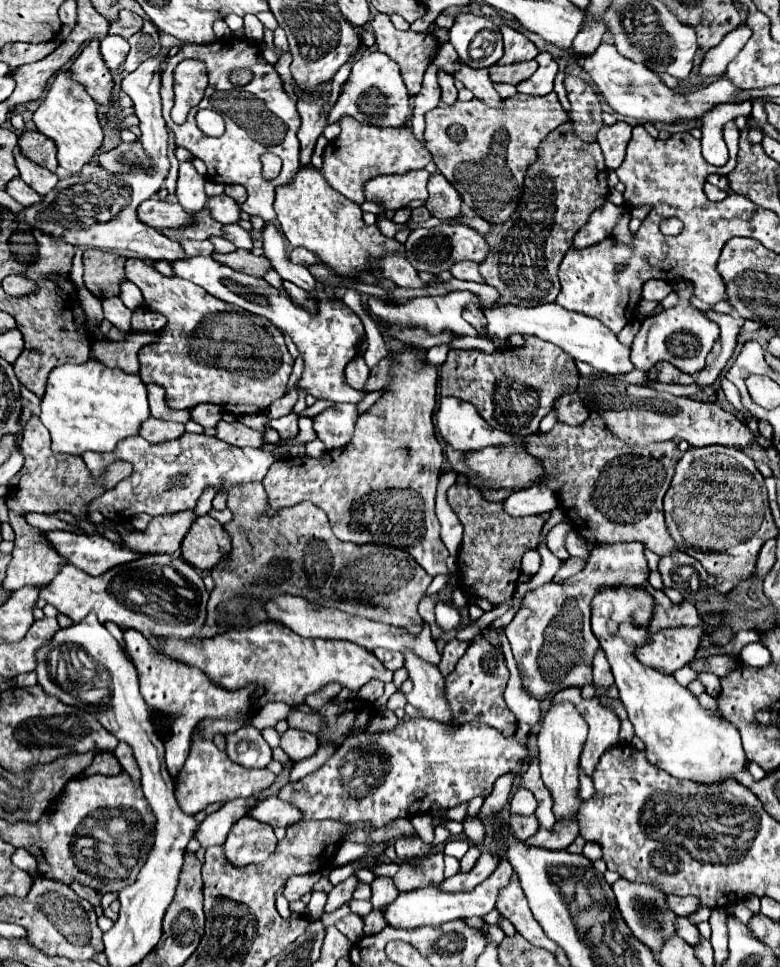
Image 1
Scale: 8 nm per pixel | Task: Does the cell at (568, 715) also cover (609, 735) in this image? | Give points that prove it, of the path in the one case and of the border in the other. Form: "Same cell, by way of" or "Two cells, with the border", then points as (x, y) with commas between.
Two cells, with the border (553, 703), (571, 702), (587, 722), (588, 737), (580, 756), (580, 768)

